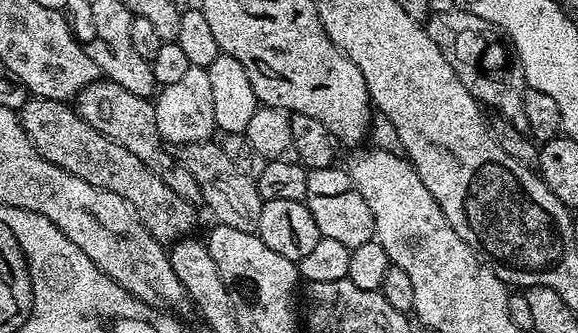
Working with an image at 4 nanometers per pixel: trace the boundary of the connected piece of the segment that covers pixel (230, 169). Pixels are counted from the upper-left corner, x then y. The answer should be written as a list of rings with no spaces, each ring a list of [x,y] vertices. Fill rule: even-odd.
[[[208,139],[199,144],[179,144],[176,155],[184,170],[196,178],[196,183],[200,185],[202,204],[214,211],[213,219],[217,223],[232,226],[232,230],[257,233],[263,200],[258,193],[255,177],[240,174],[240,170],[232,166],[228,154],[224,154],[221,143]]]

